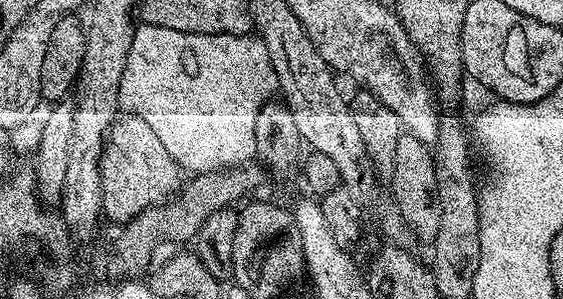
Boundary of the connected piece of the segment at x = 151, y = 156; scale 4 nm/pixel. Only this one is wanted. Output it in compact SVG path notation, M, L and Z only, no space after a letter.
M128 113L118 114L109 127L99 161L104 218L118 225L130 223L143 209L170 198L175 189L182 186L181 175L182 168L178 167L171 153L167 153L163 141L159 141L159 133L155 133L145 119Z

